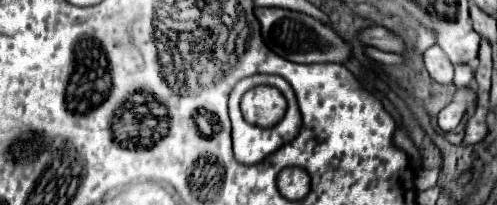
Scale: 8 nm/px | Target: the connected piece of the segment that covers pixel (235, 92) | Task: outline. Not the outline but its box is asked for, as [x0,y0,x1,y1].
[228,73,302,165]

